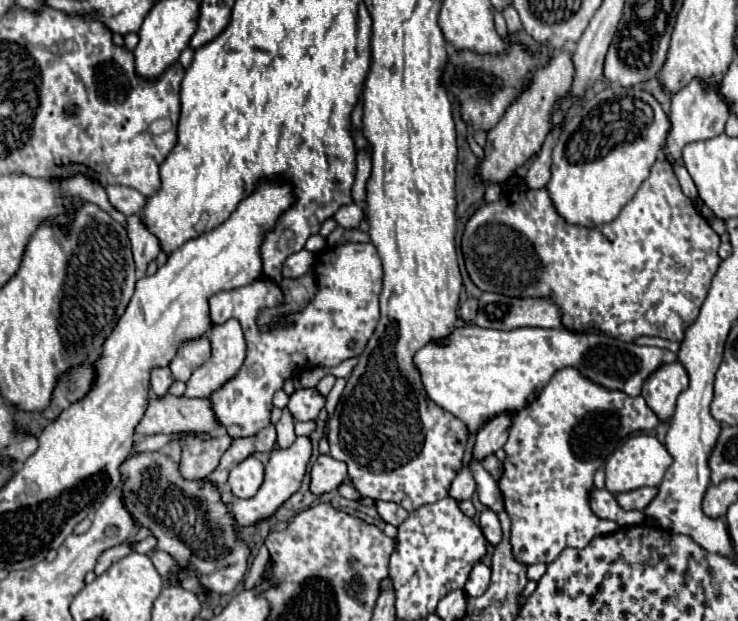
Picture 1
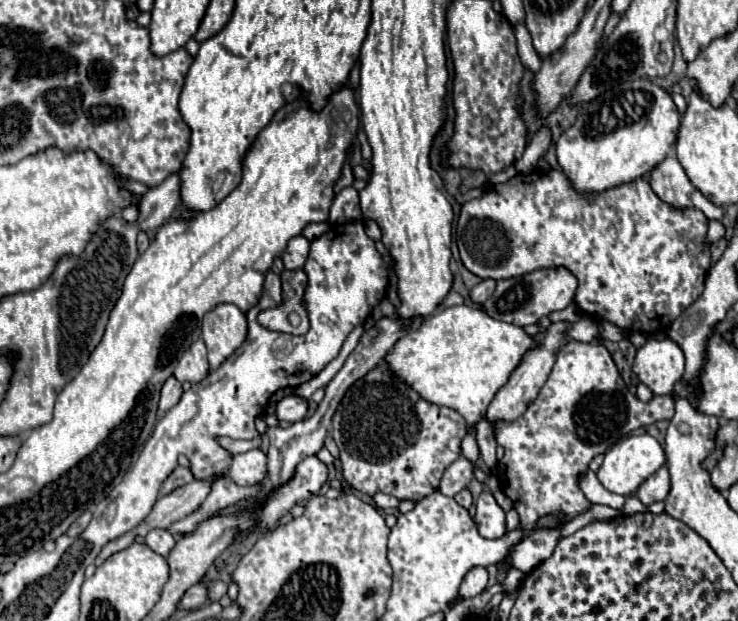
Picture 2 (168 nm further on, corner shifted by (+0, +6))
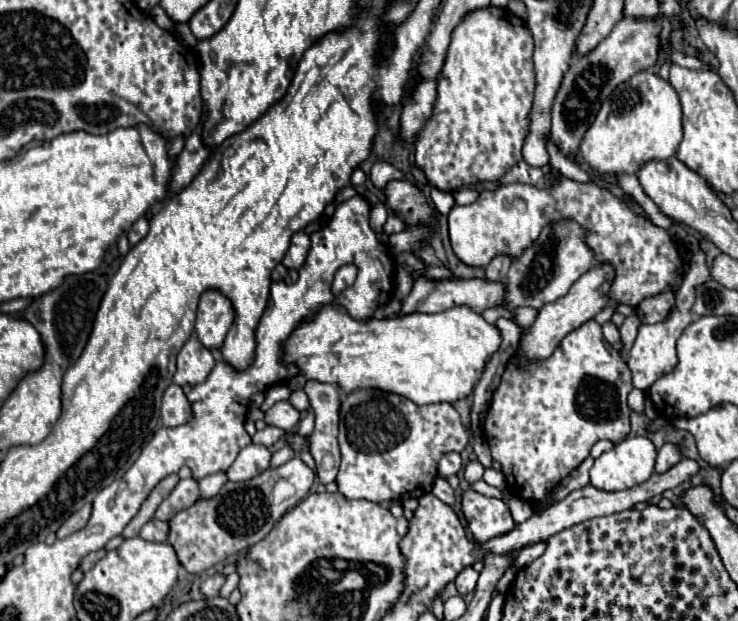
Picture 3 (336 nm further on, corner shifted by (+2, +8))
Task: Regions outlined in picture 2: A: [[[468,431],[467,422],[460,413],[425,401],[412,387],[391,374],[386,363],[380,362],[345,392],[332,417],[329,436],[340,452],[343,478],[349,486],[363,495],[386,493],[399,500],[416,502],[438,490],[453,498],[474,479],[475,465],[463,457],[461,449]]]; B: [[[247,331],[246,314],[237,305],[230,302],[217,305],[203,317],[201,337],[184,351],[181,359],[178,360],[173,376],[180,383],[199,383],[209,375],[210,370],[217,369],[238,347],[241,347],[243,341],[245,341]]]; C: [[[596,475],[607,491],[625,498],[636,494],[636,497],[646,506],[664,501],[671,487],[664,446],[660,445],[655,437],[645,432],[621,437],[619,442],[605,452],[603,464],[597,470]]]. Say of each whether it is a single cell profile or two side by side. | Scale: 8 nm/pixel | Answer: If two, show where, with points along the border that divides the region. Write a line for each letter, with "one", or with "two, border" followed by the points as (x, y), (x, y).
A: two, border (461, 453), (443, 472), (439, 479), (438, 489)
B: two, border (201, 337), (207, 351), (210, 369)
C: two, border (665, 464), (660, 466), (637, 488), (636, 494)

